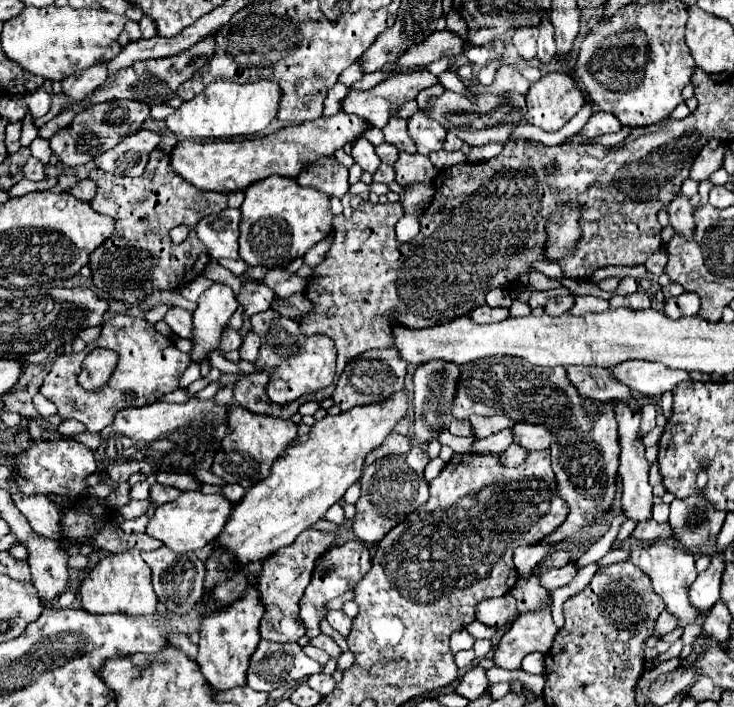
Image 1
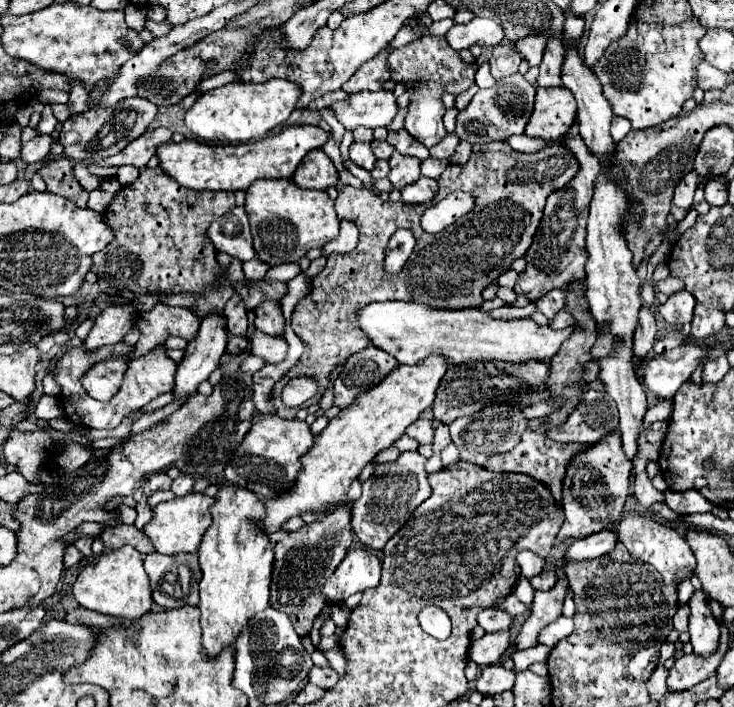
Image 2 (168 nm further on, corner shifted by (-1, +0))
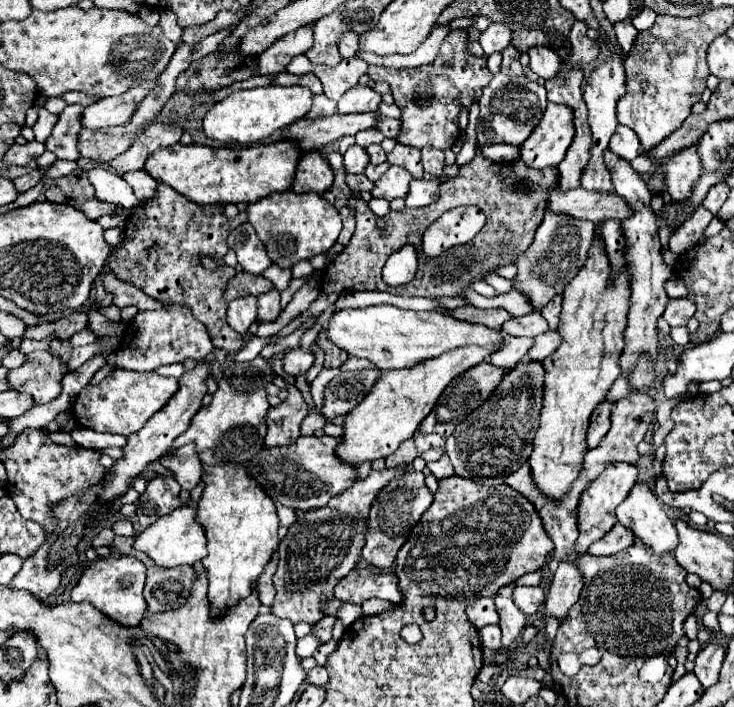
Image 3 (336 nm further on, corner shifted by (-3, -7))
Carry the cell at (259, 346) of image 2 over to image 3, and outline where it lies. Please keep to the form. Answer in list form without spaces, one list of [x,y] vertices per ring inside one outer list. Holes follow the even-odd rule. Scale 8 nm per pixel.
[[[290,349],[282,357],[282,369],[288,375],[308,371],[312,367],[312,363],[314,363],[314,355],[310,351],[302,351],[302,349]]]

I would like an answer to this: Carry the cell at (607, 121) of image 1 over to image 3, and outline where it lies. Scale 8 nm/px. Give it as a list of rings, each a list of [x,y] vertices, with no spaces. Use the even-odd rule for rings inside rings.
[[[618,125],[616,133],[612,135],[612,139],[610,139],[610,149],[612,149],[616,155],[620,155],[620,157],[624,157],[624,159],[628,159],[628,161],[632,161],[634,157],[638,157],[638,155],[642,153],[640,141],[636,139],[636,133],[634,133],[632,129],[624,127],[624,125]]]

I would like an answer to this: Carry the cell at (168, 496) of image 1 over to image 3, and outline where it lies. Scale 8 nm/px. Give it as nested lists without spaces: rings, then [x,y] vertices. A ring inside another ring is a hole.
[[[194,445],[176,449],[174,455],[162,457],[160,463],[166,463],[168,469],[174,471],[174,477],[184,491],[192,491],[202,479],[202,465],[200,465]]]

